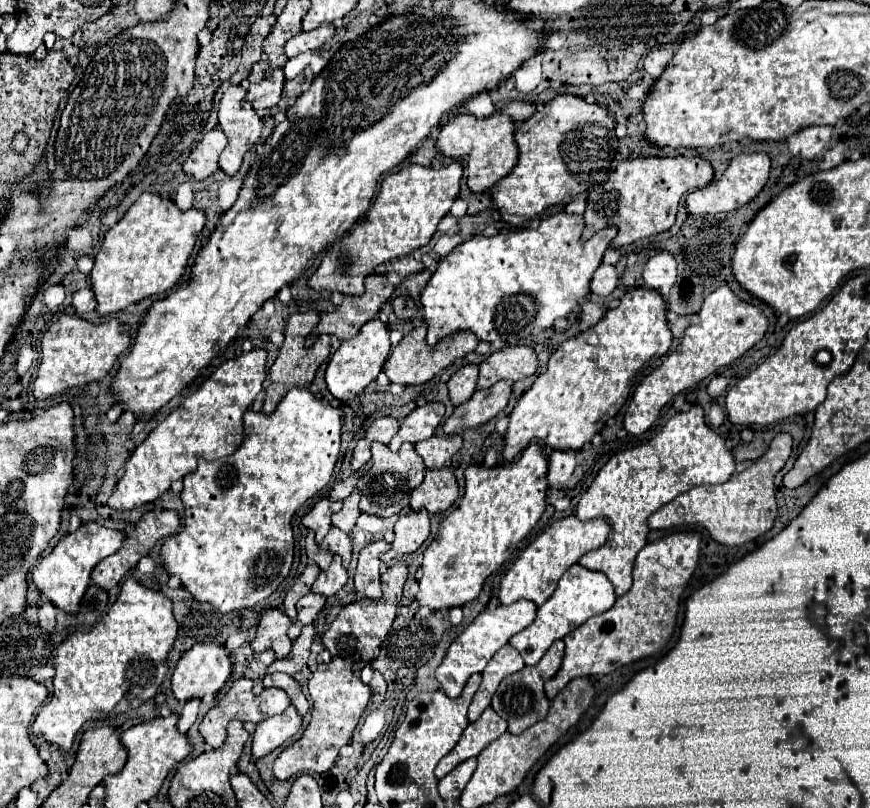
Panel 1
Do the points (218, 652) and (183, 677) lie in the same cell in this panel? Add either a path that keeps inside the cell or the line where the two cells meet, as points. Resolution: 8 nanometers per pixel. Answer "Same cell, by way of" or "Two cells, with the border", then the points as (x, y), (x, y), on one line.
Same cell, by way of (197, 654)

